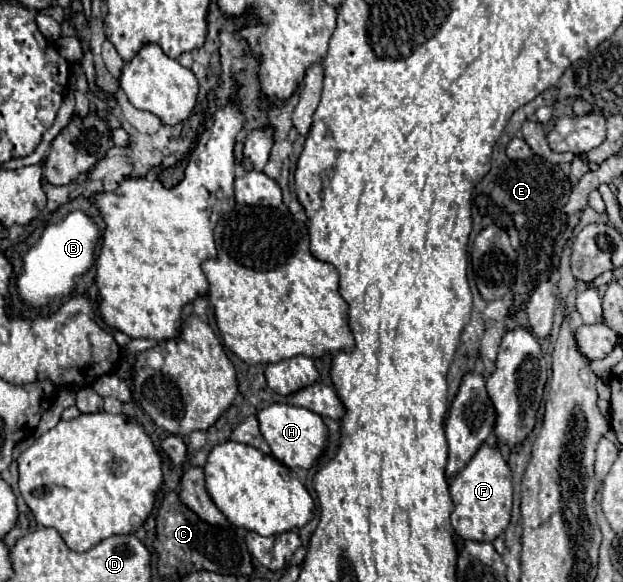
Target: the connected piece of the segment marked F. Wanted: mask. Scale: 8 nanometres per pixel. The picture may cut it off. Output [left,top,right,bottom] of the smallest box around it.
[450,445,512,543]

